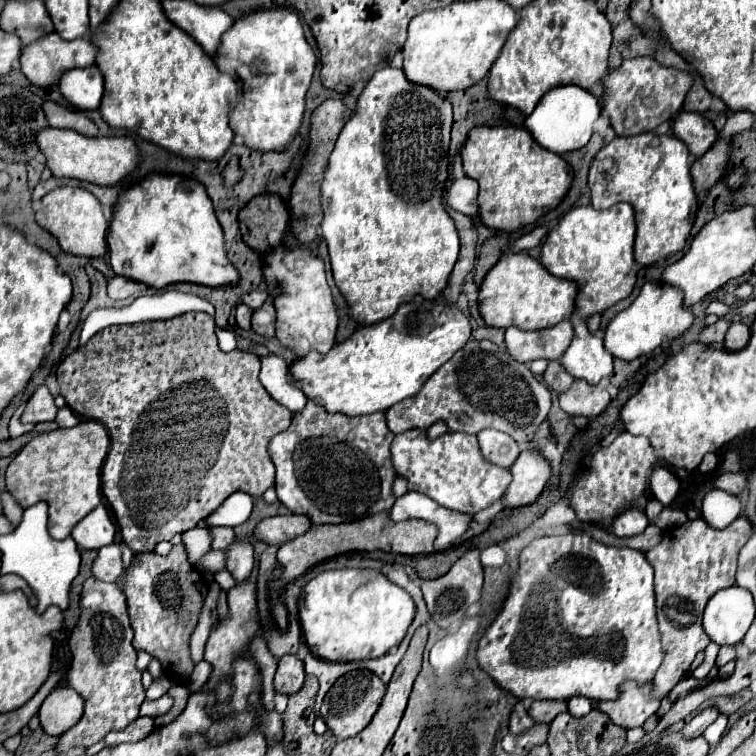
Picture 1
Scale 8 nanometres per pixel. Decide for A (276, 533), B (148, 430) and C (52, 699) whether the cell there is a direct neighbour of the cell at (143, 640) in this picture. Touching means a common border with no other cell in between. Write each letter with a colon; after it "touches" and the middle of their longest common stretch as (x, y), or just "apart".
A: apart
B: touches (144, 550)
C: apart

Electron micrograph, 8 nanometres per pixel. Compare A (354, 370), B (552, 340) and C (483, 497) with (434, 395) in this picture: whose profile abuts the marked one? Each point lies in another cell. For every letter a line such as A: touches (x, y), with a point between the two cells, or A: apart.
A: touches (428, 377)
B: touches (515, 358)
C: touches (410, 429)

